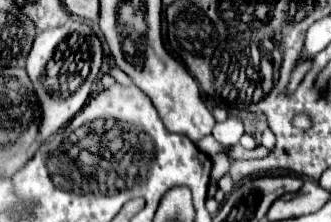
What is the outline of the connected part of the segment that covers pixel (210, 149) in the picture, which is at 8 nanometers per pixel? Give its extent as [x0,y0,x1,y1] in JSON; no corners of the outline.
[197,136,223,156]

